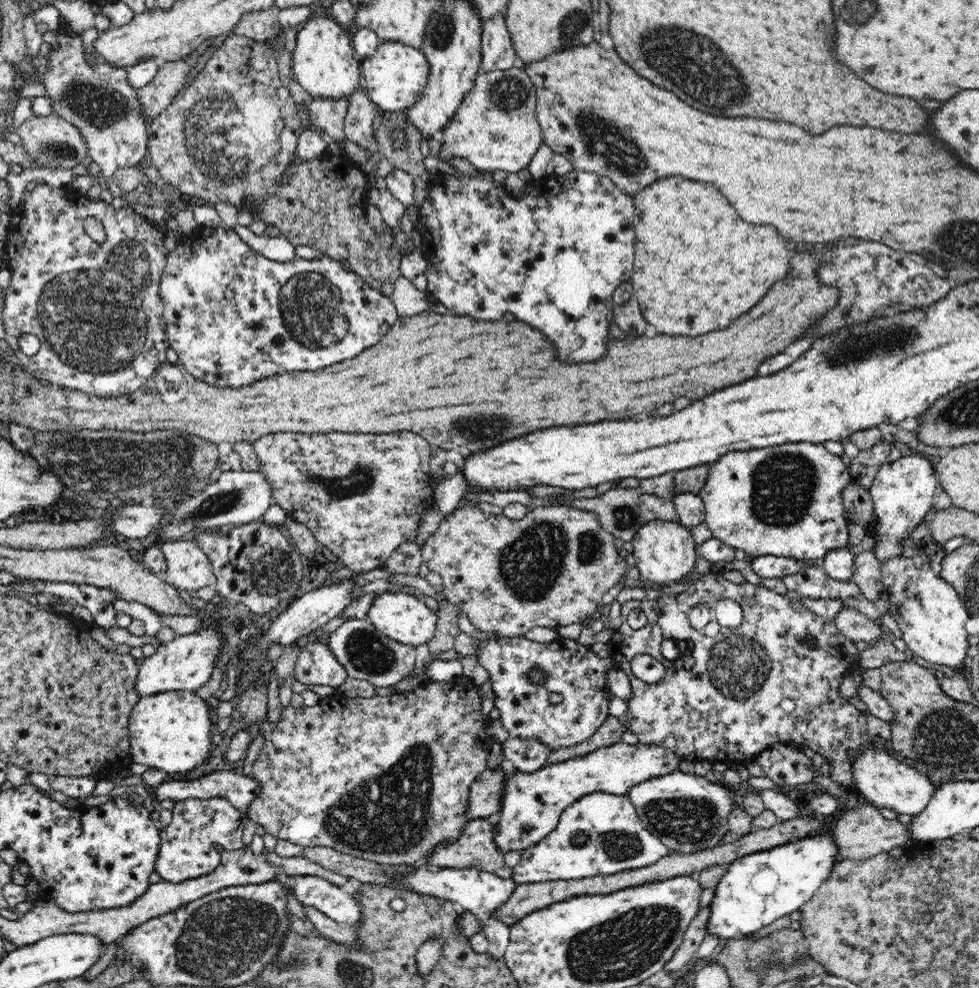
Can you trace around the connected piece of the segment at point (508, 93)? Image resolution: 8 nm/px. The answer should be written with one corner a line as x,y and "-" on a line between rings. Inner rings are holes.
516,64
506,71
479,72
474,88
466,94
454,118
442,131
441,158
462,156
478,172
504,170
517,173
527,168
543,144
543,133
536,116
537,105
536,86
522,65

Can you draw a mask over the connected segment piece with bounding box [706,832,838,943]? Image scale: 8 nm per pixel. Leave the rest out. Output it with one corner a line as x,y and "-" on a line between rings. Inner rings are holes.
832,834
798,839
770,850
746,854
729,863
708,907
706,935
718,937
721,943
752,935
778,918
800,909
814,896
836,864
838,847
832,841

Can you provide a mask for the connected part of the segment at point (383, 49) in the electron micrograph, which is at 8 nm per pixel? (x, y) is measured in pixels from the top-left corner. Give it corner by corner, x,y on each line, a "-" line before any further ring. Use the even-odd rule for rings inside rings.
381,42
372,56
361,58
363,87
372,102
386,114
405,111
416,105
429,78
429,63
425,54
402,42

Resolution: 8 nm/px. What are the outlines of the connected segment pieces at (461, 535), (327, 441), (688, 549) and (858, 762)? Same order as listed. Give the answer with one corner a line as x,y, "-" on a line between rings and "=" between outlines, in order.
464,503
456,508
454,512
443,516
440,526
436,528
436,532
432,532
421,547
421,556
424,565
428,566
431,572
436,572
442,576
443,587
441,591
445,598
454,603
460,609
460,612
468,617
474,627
501,636
515,637
516,635
523,635
534,627
556,629
570,624
581,624
585,619
589,619
597,610
597,607
602,604
604,594
614,588
614,585
619,584
630,570
626,558
622,558
618,553
619,550
615,547
615,540
615,536
607,532
602,526
597,512
582,510
572,504
537,507
530,510
524,518
516,520
506,518
503,514
486,513
480,507
477,507
475,503
=
334,431
326,434
302,434
302,433
276,433
260,437
253,443
253,449
260,458
259,471
265,474
272,487
273,500
285,510
286,516
292,520
305,524
315,536
315,540
322,546
338,556
341,564
355,572
367,572
383,566
394,550
404,543
412,542
416,544
419,533
419,526
425,512
434,504
433,494
435,478
430,473
430,444
412,432
398,432
398,434
346,434
342,431
=
651,520
644,524
633,538
636,568
642,578
661,587
677,584
695,568
698,546
687,527
674,522
=
870,746
855,756
853,775
857,790
868,803
877,808
889,808
897,814
908,814
912,817
927,807
936,790
932,781
916,767
896,759
895,754
888,754
884,750

